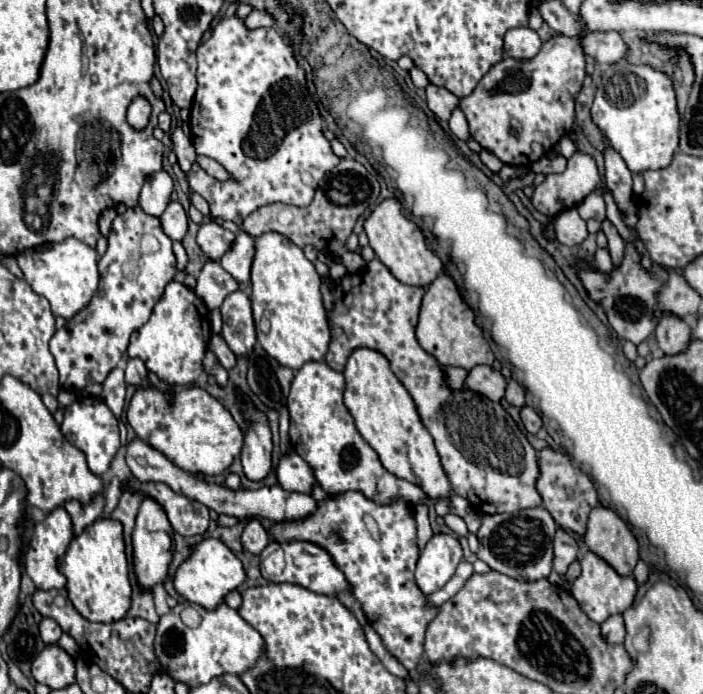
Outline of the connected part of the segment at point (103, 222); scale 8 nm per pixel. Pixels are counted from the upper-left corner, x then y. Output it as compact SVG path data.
M114 208L106 209L101 214L99 221L98 221L100 233L106 238L110 232L112 222L115 219L115 211L114 210L115 210Z

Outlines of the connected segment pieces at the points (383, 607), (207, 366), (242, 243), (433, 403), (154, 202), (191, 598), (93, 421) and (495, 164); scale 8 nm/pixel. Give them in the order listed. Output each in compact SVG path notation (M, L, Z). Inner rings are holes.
M342 492L338 496L328 496L318 502L318 508L302 518L302 520L286 520L276 522L268 528L270 540L284 544L286 540L306 540L326 548L334 564L344 572L346 582L350 584L350 594L362 604L362 610L370 622L370 626L382 638L386 650L408 670L416 670L418 660L424 656L424 634L438 614L438 606L430 606L426 594L414 582L414 562L418 560L418 536L416 536L416 520L414 510L404 500L394 500L390 504L378 504L376 500L366 500L362 492Z
M208 350L206 356L204 356L204 372L214 376L220 386L228 382L228 370L218 362L218 358L216 358L216 354L212 350Z
M238 232L234 246L222 256L220 264L236 282L248 282L252 258L254 258L254 238L248 236L246 232Z
M378 258L368 262L358 284L348 276L335 287L334 310L328 316L332 342L324 356L326 364L342 372L354 348L368 346L382 352L392 372L412 396L422 424L434 438L452 490L466 498L476 514L518 512L542 506L542 498L534 488L538 482L538 454L510 414L500 404L496 414L494 402L476 392L452 392L444 382L444 372L436 358L420 348L414 330L424 288L402 284Z
M164 170L148 176L142 186L138 206L150 216L160 216L166 210L166 206L170 204L172 188L174 188L174 182Z
M204 538L202 542L192 546L190 556L178 566L174 574L174 588L176 592L186 598L190 604L198 604L206 610L216 608L224 602L224 596L236 590L244 582L244 568L242 562L234 556L234 552L214 538Z
M86 396L76 400L72 406L68 406L64 410L64 420L62 420L62 436L74 444L80 452L84 452L88 468L92 474L104 474L110 466L110 462L114 460L118 448L120 448L120 434L118 434L118 420L116 416L110 412L110 408L94 398L94 396Z
M480 150L480 160L482 160L492 172L498 172L498 170L504 166L504 164L502 164L492 152L488 152L488 150Z

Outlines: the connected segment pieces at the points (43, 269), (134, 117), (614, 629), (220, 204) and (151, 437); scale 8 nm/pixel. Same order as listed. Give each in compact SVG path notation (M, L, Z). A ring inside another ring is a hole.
M66 238L64 242L24 250L16 258L24 280L38 296L44 296L50 302L54 316L62 316L66 320L72 318L90 302L94 292L98 290L98 254L94 248L76 238Z
M136 98L128 108L128 122L136 130L142 130L148 124L148 118L150 118L150 104L144 98Z
M620 614L610 616L606 622L602 622L602 636L608 644L622 644L624 634L626 634L626 628L624 628L624 620Z
M236 16L224 18L212 30L210 38L196 50L196 60L198 90L190 110L192 144L196 148L196 154L214 158L232 174L232 180L220 182L208 176L198 164L194 164L188 172L188 184L192 192L198 192L206 198L206 202L210 204L210 216L232 220L240 226L248 214L266 204L282 202L290 206L308 206L314 198L318 182L330 168L340 162L340 158L332 152L330 142L322 134L324 122L312 96L306 90L304 72L296 64L294 52L284 36L274 28L246 30L244 22ZM304 172L312 176L310 184L302 182Z
M152 384L140 386L128 402L126 420L142 442L150 444L174 466L194 476L222 474L242 450L242 432L236 420L214 396L198 386L174 388L172 394L162 392Z

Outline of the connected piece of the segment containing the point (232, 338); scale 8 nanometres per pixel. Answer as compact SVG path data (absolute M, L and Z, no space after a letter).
M238 290L222 302L222 336L236 356L248 356L256 346L256 328L250 298Z

